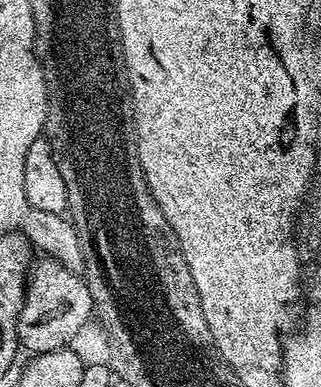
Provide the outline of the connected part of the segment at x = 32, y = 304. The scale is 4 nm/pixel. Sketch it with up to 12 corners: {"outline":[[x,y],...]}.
{"outline":[[56,259],[35,264],[16,322],[21,348],[62,351],[94,315]]}

